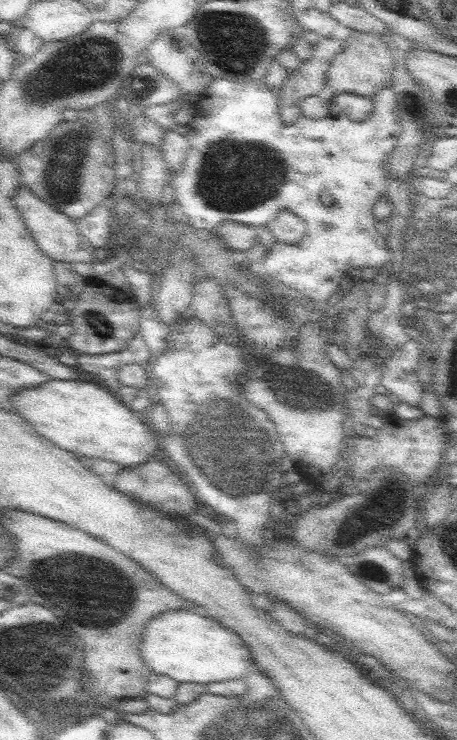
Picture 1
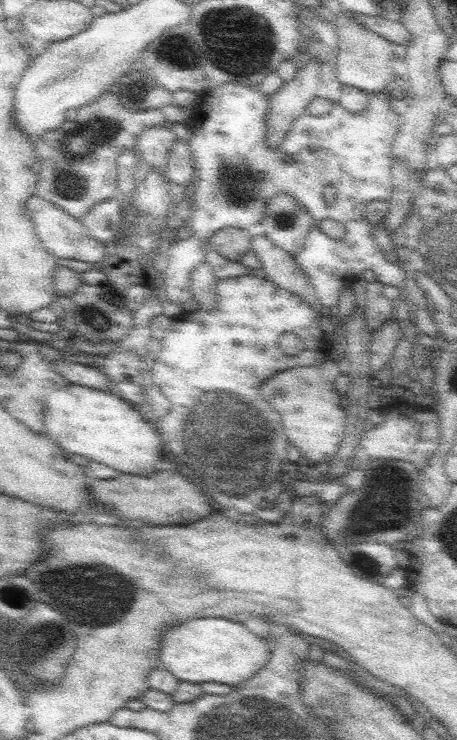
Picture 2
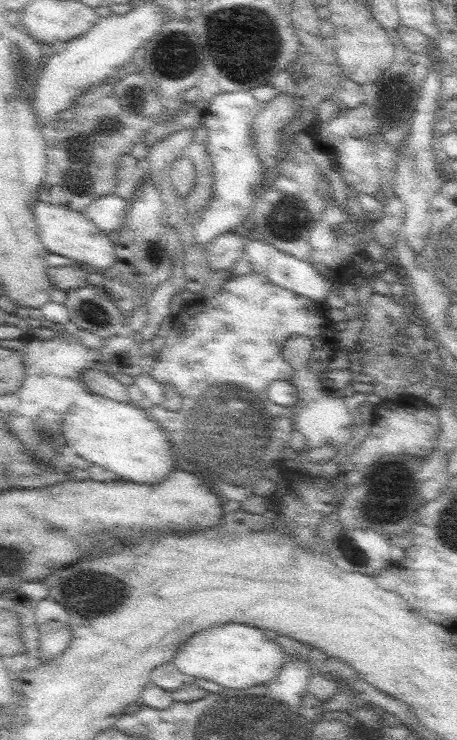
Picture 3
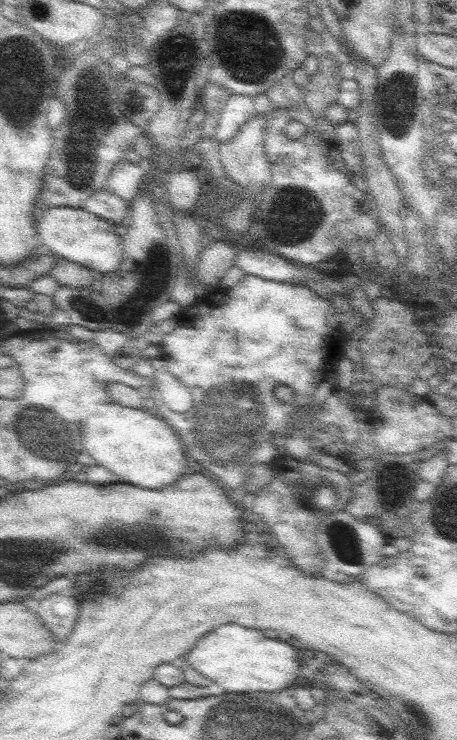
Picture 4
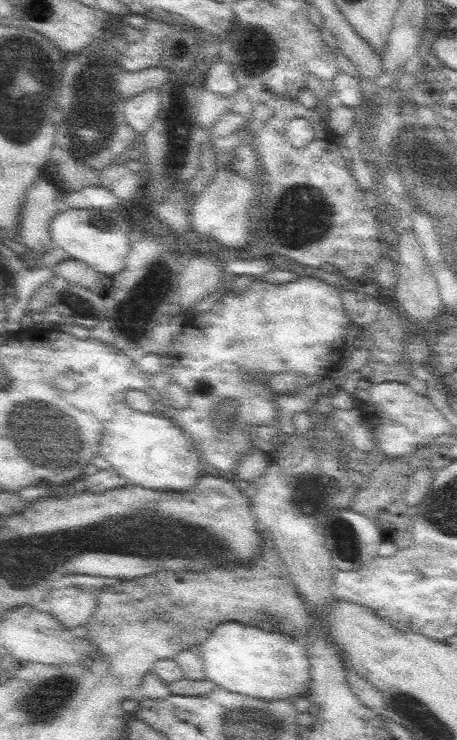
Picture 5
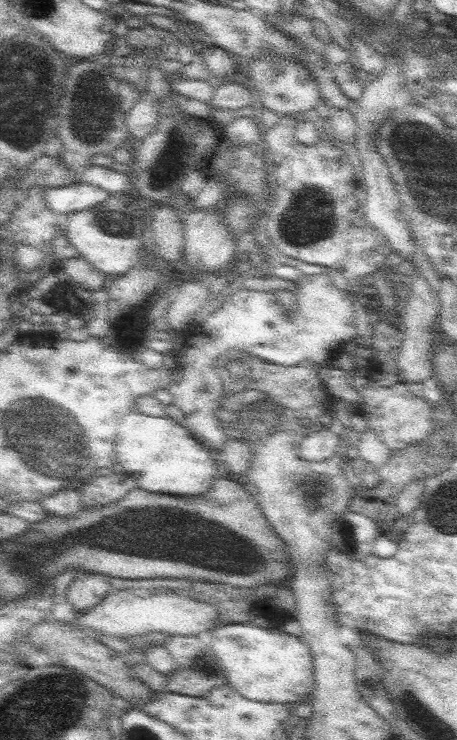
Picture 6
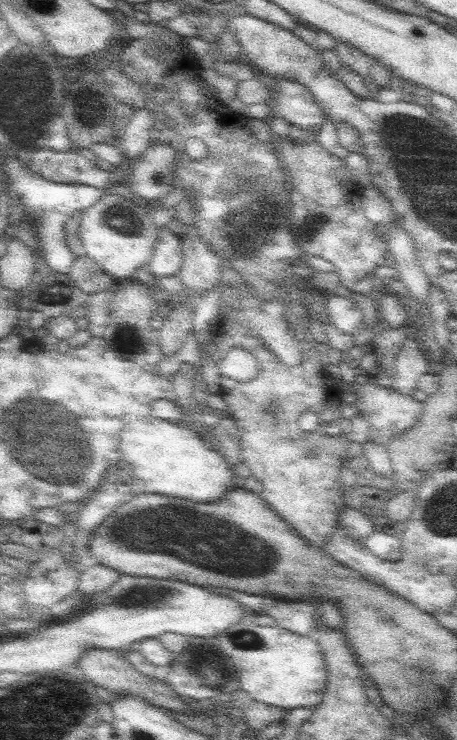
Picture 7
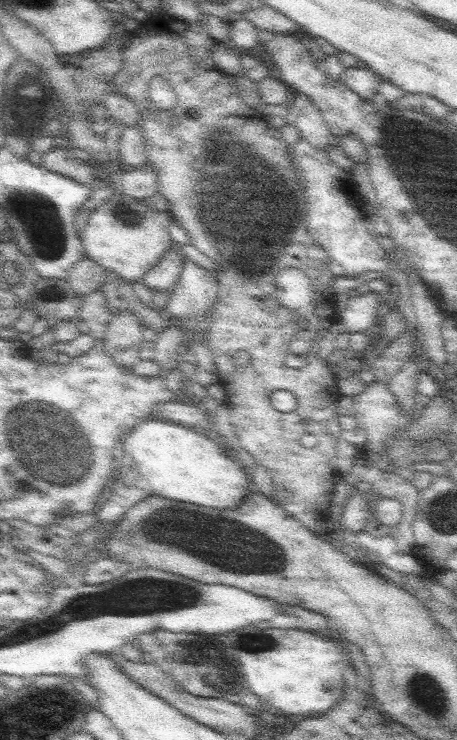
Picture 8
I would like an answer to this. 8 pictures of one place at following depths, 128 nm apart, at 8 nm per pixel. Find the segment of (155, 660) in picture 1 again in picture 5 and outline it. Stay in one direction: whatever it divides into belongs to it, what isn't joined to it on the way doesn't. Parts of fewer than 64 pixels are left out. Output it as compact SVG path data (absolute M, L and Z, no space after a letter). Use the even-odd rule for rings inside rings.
M225 622L218 625L202 643L202 658L206 679L215 686L222 686L230 692L246 696L266 698L266 700L296 700L300 695L309 694L311 690L311 663L304 641L280 632L264 632L262 626Z

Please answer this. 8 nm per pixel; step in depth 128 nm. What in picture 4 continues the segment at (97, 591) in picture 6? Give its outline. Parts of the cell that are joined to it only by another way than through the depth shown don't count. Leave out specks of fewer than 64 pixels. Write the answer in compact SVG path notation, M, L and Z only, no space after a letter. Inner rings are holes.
M67 592L50 594L44 598L37 609L37 614L59 644L67 641L78 621L79 604L77 599Z

